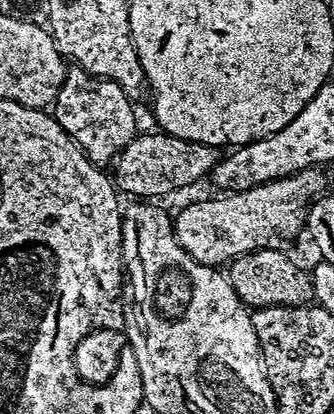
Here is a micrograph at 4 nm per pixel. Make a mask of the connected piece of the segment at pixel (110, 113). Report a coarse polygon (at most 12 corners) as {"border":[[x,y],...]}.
{"border":[[70,66],[52,105],[90,161],[139,135],[116,82]]}

